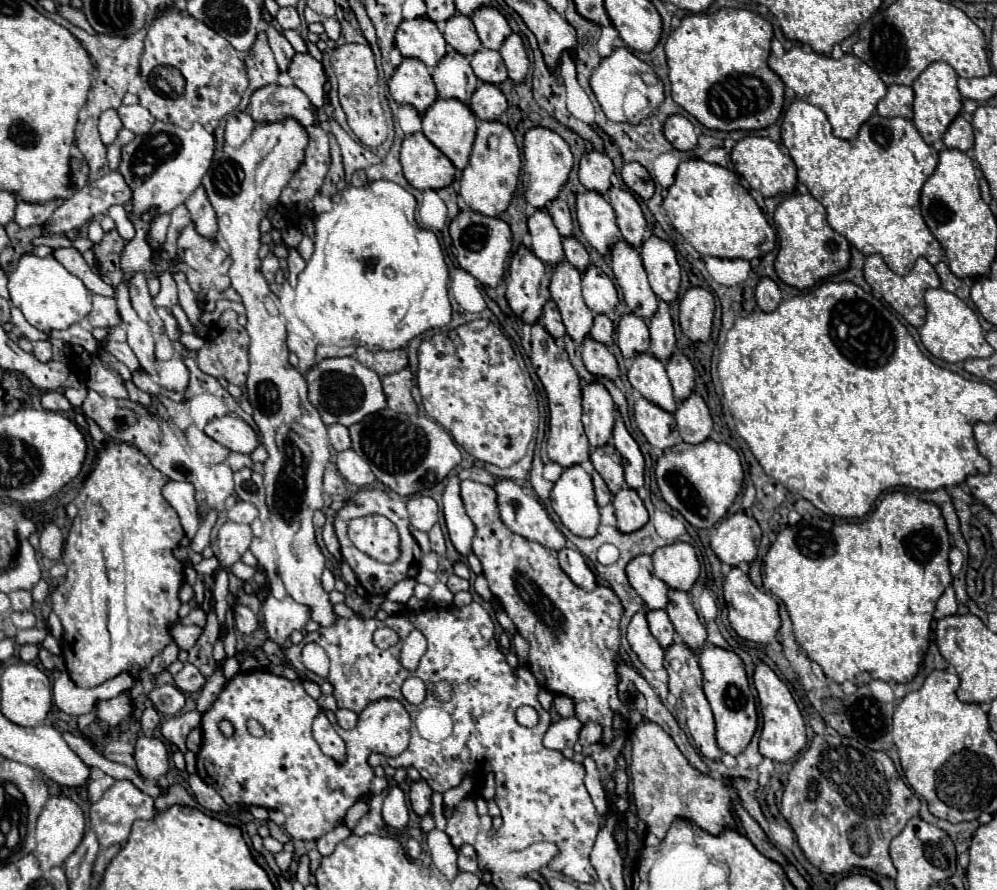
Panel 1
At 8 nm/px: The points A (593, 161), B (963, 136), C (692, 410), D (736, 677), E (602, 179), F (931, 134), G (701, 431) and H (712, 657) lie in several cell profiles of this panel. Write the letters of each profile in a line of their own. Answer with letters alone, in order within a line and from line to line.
A E
B
C G
D H
F

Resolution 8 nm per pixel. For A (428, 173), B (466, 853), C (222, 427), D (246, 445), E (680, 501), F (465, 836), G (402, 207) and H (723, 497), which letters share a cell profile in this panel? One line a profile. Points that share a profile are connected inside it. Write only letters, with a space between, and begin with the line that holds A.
A
B
C D
E H
F
G

